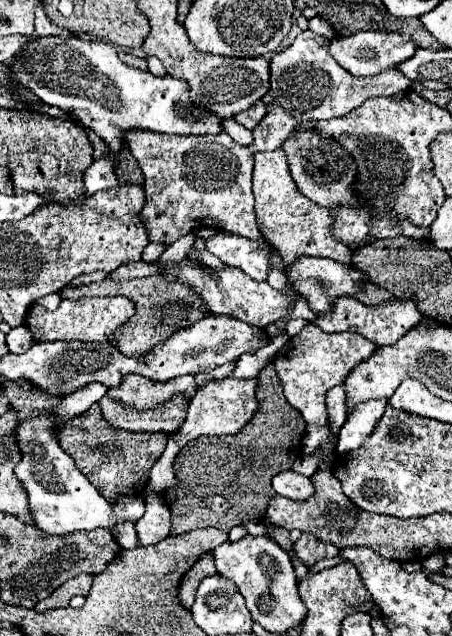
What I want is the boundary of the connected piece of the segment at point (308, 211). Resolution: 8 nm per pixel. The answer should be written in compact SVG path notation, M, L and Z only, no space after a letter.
M283 149L255 154L253 195L257 225L267 243L271 243L271 247L281 253L287 269L299 257L329 257L339 263L351 263L351 251L343 243L331 239L331 211L327 207L315 205L297 191L297 185L289 175Z

